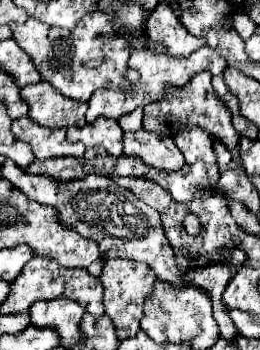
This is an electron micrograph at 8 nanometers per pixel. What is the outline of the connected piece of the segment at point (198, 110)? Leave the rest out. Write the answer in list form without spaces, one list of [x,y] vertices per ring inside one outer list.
[[[201,71],[199,75],[193,75],[187,87],[169,87],[159,103],[151,103],[145,107],[145,117],[143,117],[143,127],[153,133],[165,133],[165,135],[175,135],[181,131],[181,127],[201,127],[209,135],[219,137],[227,149],[233,153],[233,157],[239,161],[239,133],[231,125],[231,111],[223,105],[223,101],[215,95],[213,85],[211,85],[211,73]]]

